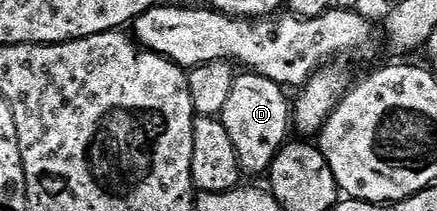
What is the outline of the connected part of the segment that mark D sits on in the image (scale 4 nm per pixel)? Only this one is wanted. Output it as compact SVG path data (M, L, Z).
M240 73L231 85L229 96L223 105L221 121L233 148L239 157L239 165L251 174L266 175L271 168L271 161L279 154L284 142L288 141L287 126L293 122L293 106L285 95L284 87L278 86L260 74Z

